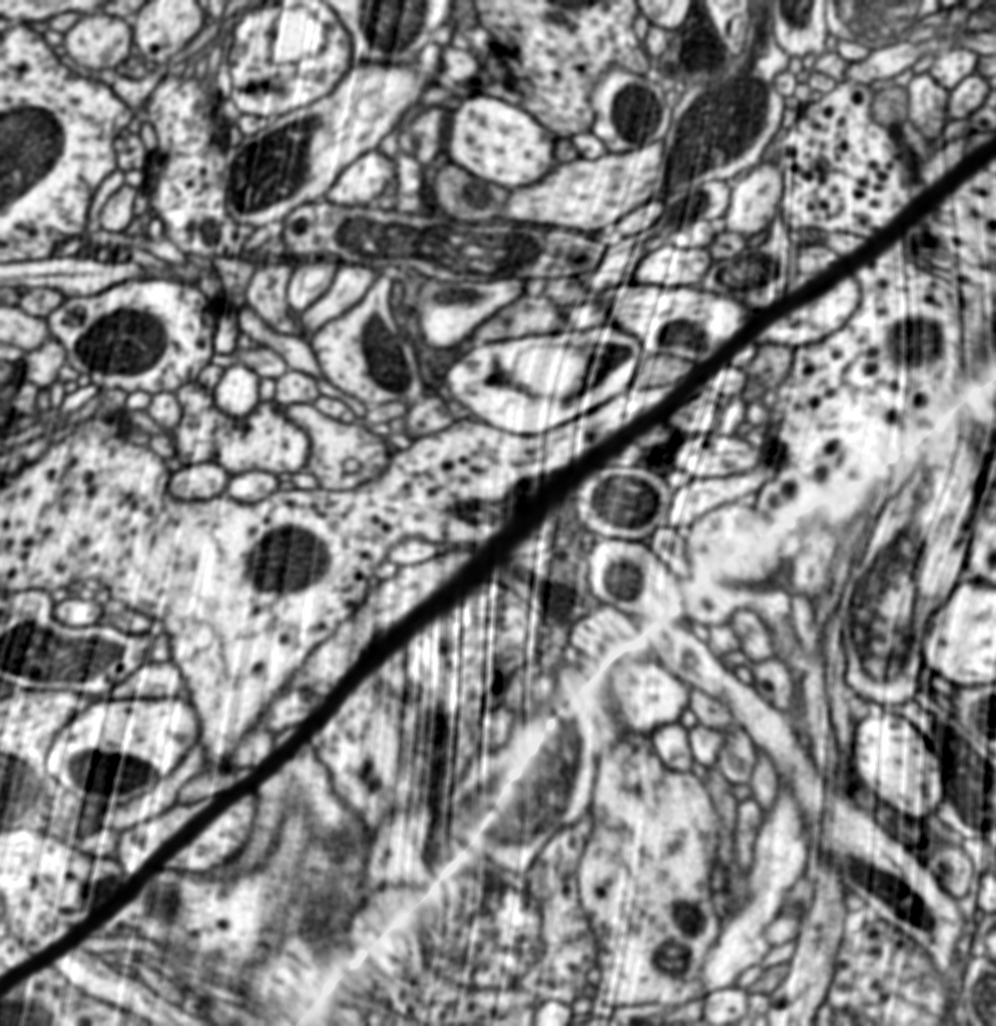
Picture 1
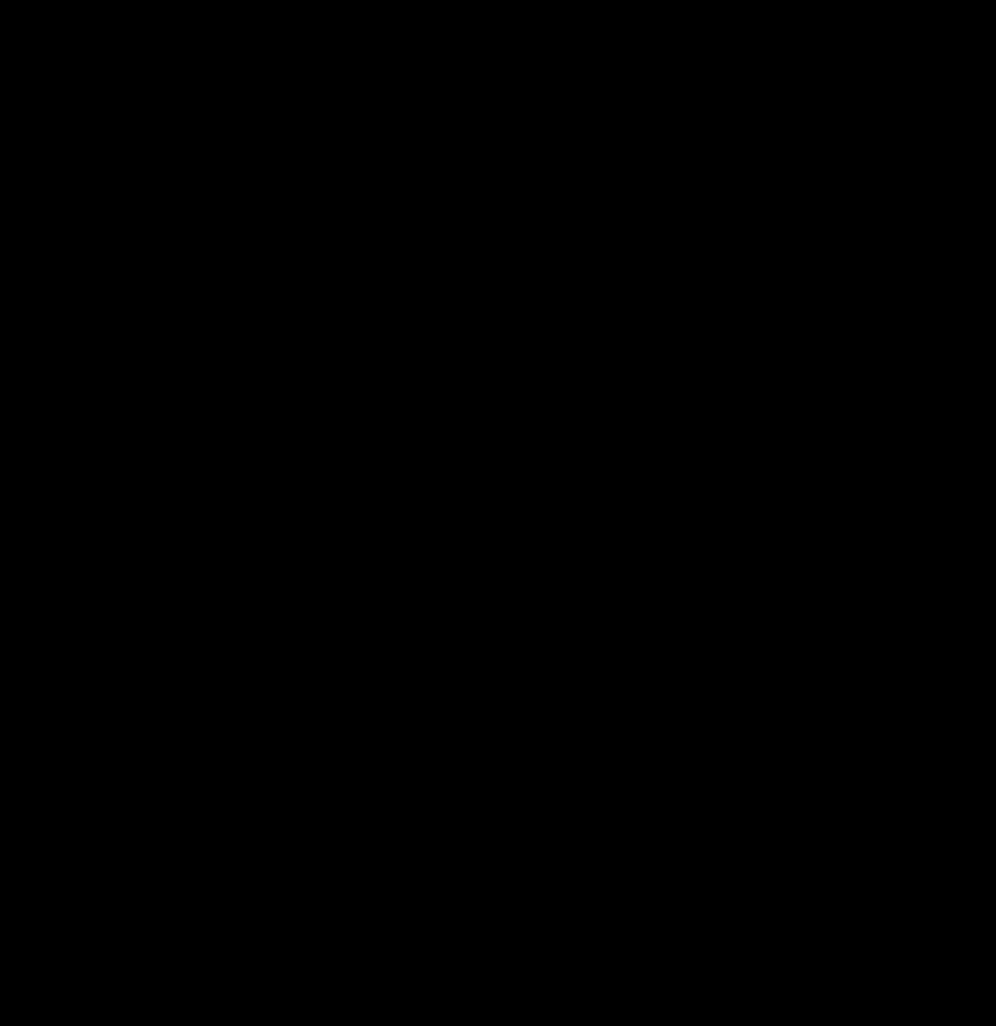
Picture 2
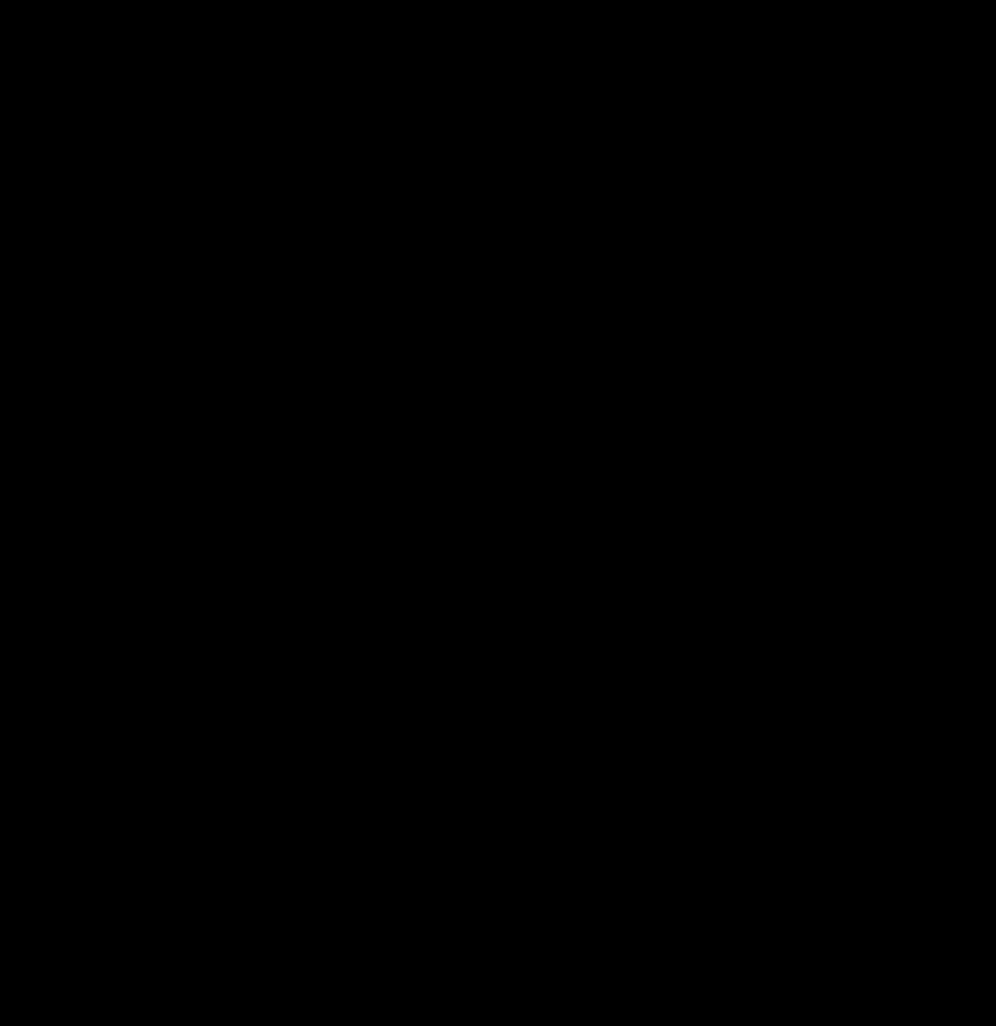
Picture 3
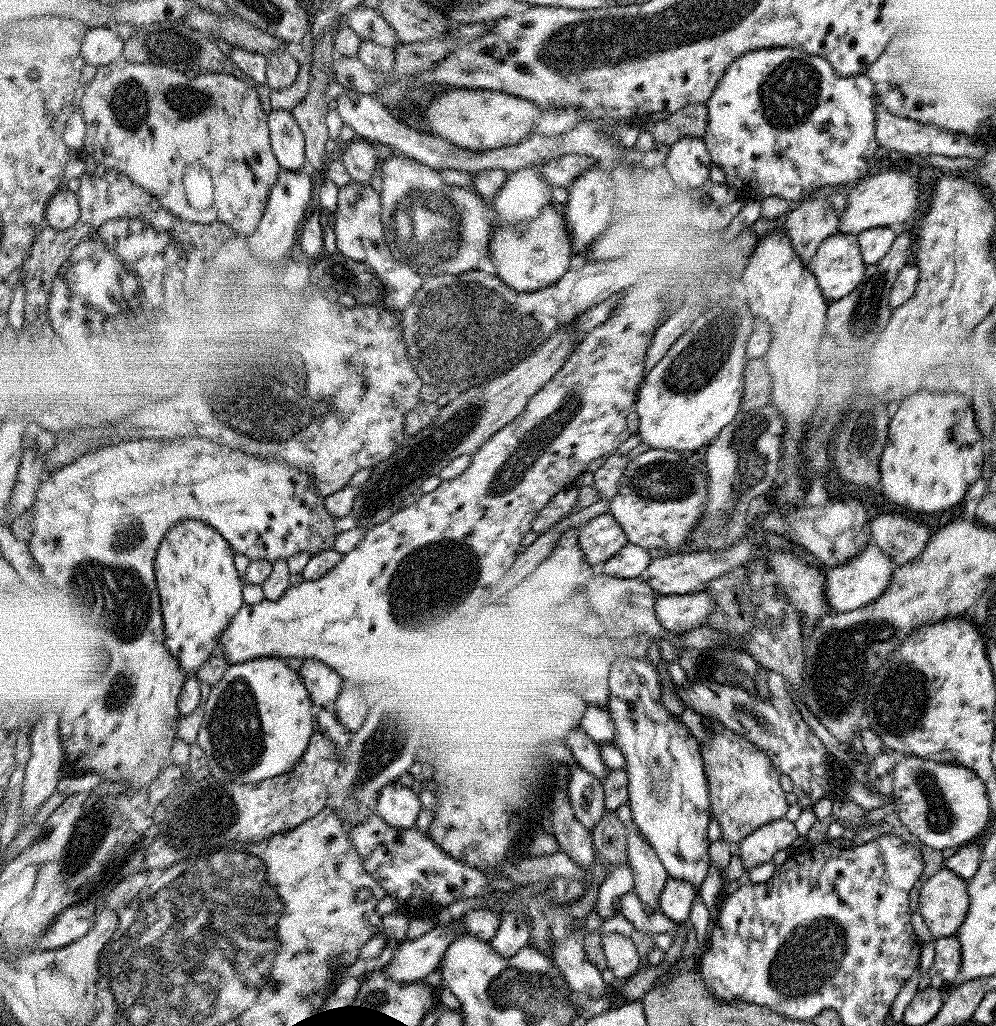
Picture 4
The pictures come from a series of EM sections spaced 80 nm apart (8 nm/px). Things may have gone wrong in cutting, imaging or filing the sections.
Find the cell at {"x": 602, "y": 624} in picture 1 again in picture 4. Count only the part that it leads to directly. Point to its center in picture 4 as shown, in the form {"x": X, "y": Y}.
{"x": 358, "y": 231}

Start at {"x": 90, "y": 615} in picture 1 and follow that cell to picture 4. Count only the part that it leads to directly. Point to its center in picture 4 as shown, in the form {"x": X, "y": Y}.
{"x": 398, "y": 806}

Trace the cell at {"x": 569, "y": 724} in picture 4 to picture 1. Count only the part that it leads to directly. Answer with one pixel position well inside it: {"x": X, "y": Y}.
{"x": 165, "y": 408}

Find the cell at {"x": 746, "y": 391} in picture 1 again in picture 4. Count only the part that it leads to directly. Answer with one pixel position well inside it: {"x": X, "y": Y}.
{"x": 691, "y": 122}

